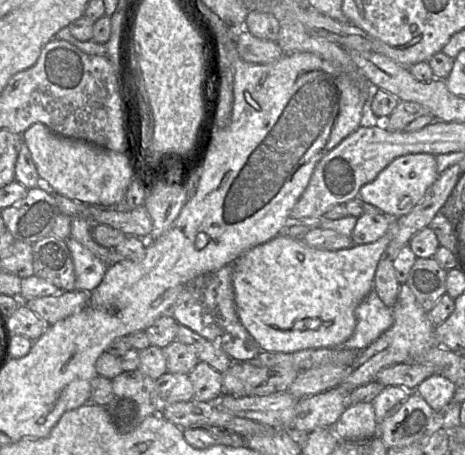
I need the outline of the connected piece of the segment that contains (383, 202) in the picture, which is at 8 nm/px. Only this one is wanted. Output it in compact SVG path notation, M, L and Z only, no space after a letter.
M429 153L406 154L394 159L373 181L362 186L358 197L377 207L389 218L397 219L411 212L438 176L434 155Z

